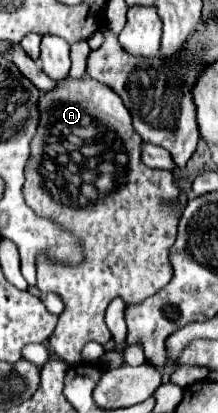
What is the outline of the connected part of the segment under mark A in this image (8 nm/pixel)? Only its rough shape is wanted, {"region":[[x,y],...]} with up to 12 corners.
{"region":[[109,86],[41,92],[25,202],[79,234],[37,266],[49,350],[111,342],[111,300],[171,280],[171,172]]}

